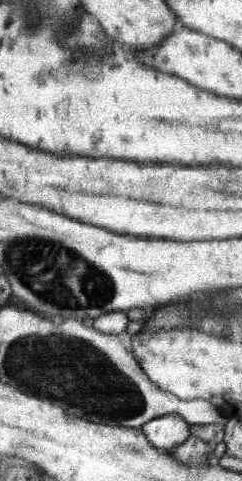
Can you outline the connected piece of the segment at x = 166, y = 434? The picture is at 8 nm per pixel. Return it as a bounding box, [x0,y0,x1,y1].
[141,414,192,452]

